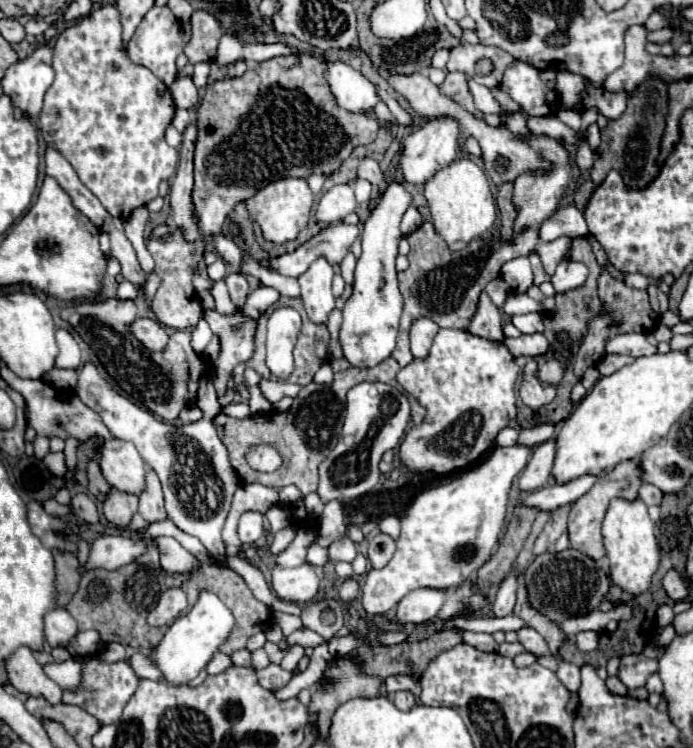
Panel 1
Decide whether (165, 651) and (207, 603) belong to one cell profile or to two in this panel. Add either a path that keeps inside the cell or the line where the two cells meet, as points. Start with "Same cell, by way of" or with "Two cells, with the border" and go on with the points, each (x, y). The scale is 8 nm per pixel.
Same cell, by way of (207, 618)

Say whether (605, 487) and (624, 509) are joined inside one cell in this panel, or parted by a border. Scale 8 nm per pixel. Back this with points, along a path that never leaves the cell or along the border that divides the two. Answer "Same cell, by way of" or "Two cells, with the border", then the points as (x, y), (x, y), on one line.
Two cells, with the border (606, 552), (601, 525), (609, 503), (614, 498), (627, 498), (630, 500), (637, 498)

